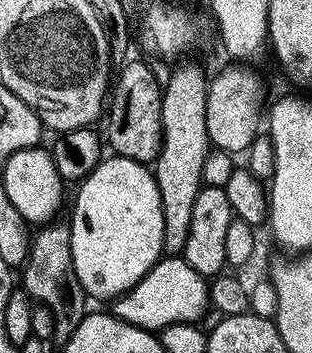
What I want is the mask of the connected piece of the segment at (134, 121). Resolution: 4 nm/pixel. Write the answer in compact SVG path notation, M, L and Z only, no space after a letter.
M129 60L121 66L122 73L117 74L112 94L108 103L106 113L106 122L108 125L104 135L107 146L112 147L113 154L119 158L136 160L143 165L151 164L156 160L162 143L162 125L161 125L161 103L163 95L163 86L161 80L157 79L155 73L142 61Z

